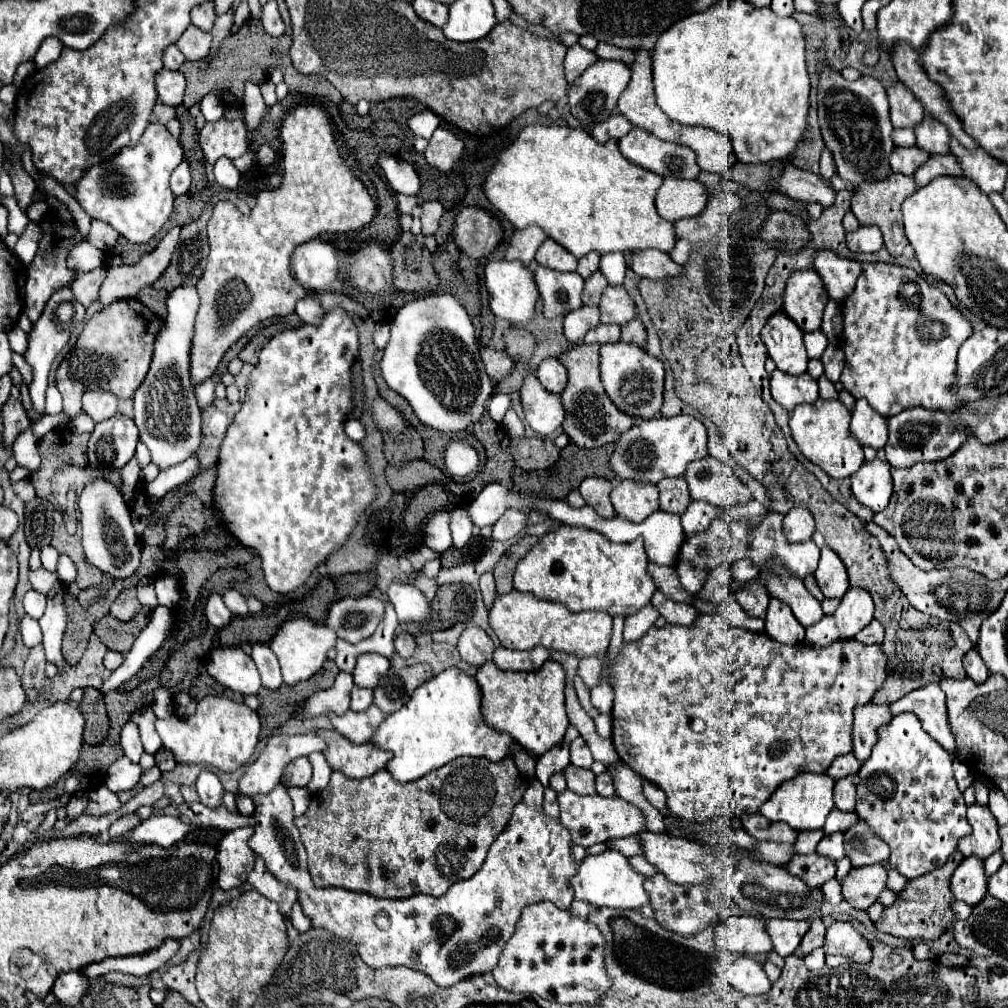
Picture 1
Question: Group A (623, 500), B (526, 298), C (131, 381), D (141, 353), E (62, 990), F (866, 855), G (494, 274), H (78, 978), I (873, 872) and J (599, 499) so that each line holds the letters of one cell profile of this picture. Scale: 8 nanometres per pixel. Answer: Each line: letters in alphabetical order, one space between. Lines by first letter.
A
B G
C D
E H
F
I
J

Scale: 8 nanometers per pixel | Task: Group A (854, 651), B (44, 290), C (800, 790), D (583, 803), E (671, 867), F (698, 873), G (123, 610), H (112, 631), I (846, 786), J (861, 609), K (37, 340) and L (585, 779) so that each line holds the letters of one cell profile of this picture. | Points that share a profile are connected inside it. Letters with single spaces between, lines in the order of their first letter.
A
B
C
D
E F
G
H
I
J
K
L

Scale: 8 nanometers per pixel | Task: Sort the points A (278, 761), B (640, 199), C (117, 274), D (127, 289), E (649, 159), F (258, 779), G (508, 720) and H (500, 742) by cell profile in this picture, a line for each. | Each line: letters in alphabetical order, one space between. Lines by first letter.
A F
B
C D
E
G
H

